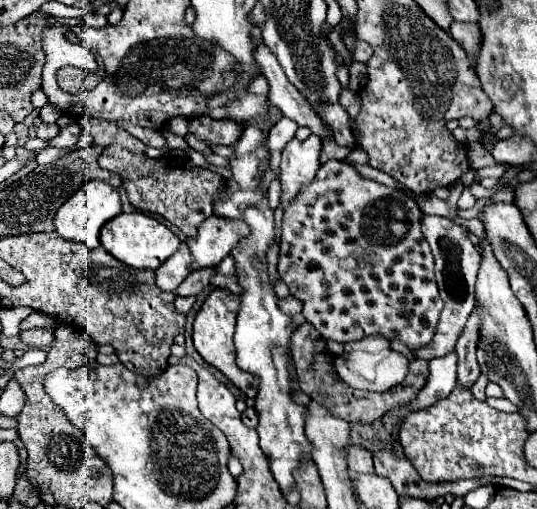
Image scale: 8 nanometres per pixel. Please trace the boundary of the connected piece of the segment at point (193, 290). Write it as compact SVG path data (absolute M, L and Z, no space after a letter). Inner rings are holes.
M203 267L201 271L193 271L183 283L181 287L175 291L175 295L187 297L187 295L197 295L205 285L209 285L209 279L213 277L213 271L217 267Z

